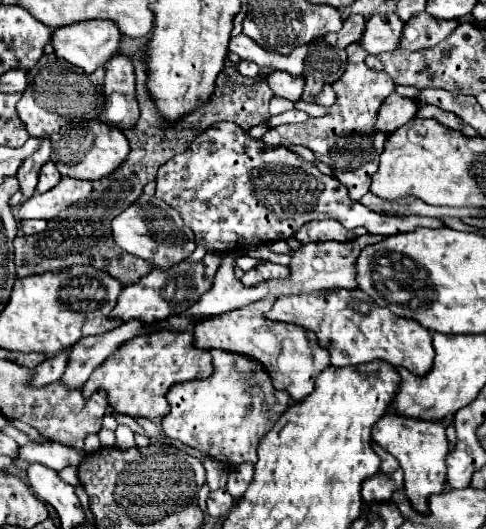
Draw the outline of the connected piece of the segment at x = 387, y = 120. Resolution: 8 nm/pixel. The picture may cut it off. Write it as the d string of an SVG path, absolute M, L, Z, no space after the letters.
M397 92L389 94L389 98L385 98L385 102L379 108L377 114L377 126L375 130L385 130L385 132L393 132L397 128L401 128L405 122L409 122L415 112L417 112L417 104L409 98L399 96Z

